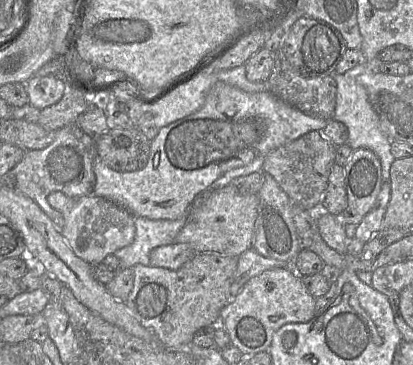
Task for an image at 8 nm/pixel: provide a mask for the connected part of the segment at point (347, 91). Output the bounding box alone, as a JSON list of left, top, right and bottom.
[333,59,395,181]

